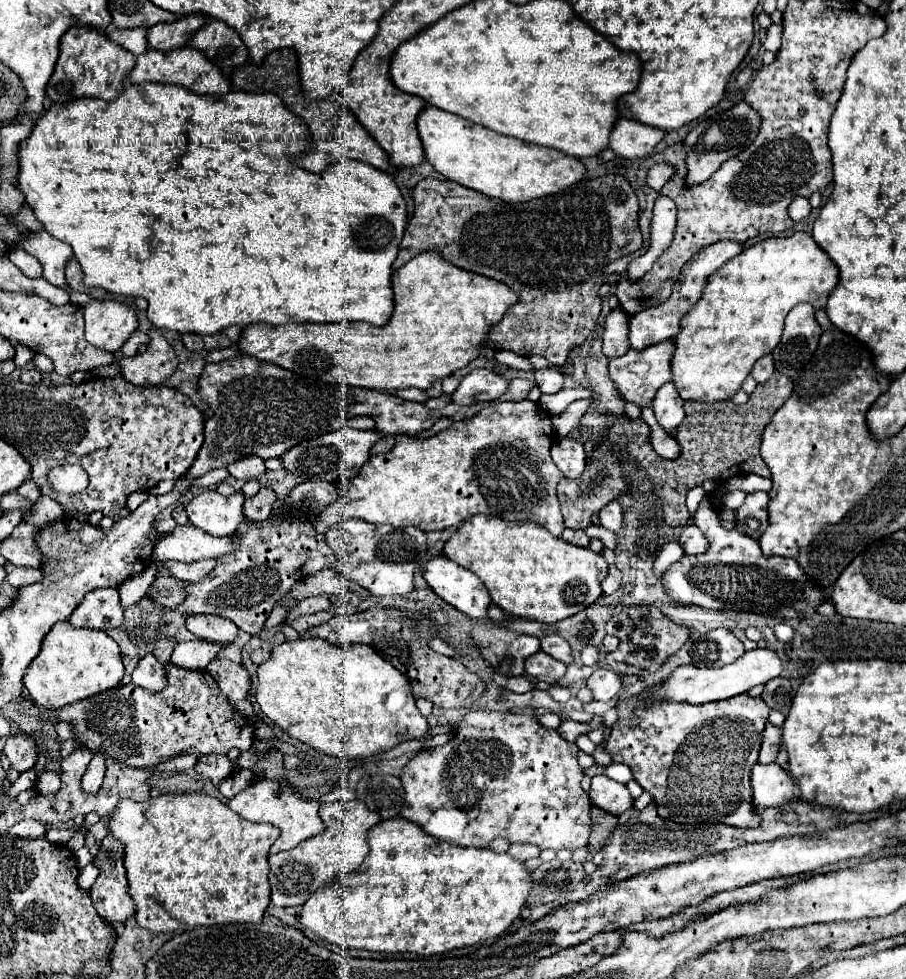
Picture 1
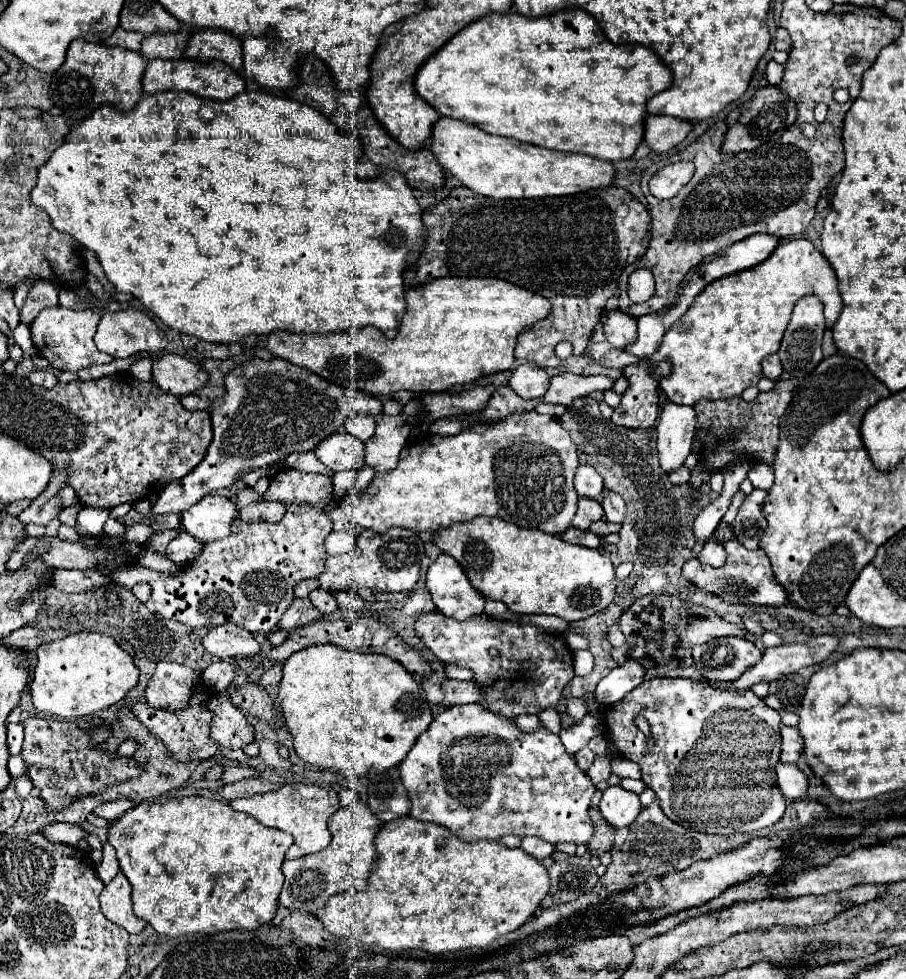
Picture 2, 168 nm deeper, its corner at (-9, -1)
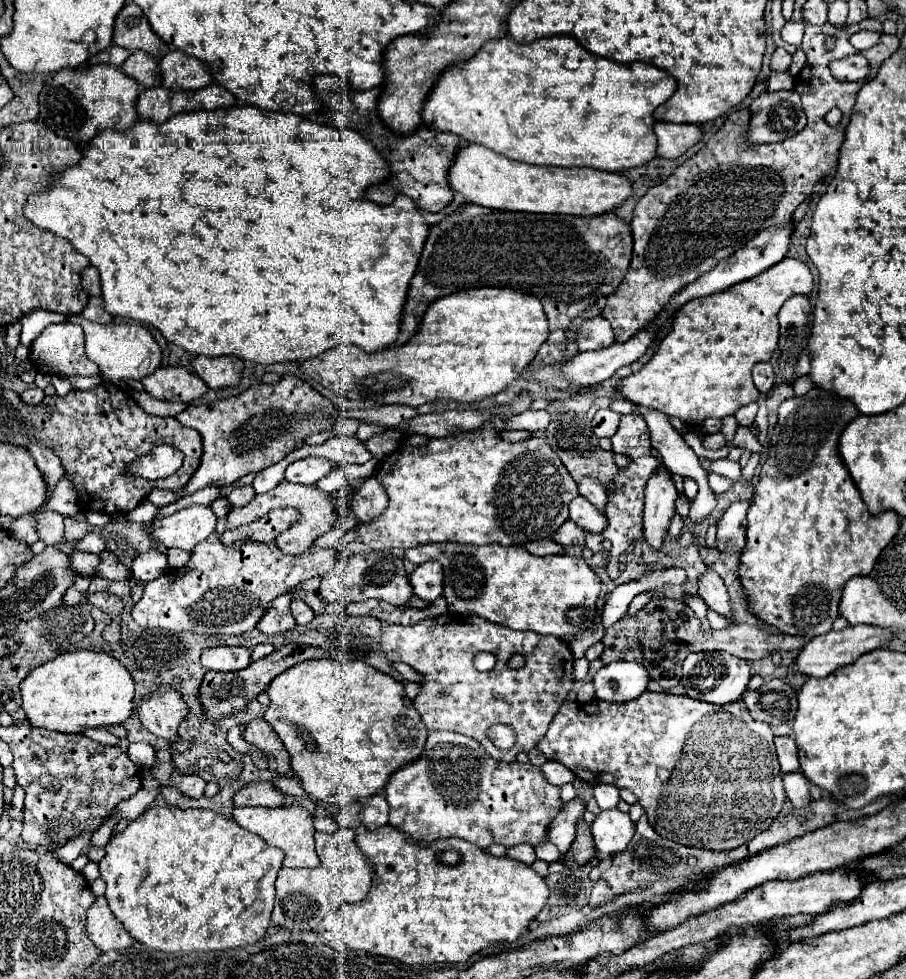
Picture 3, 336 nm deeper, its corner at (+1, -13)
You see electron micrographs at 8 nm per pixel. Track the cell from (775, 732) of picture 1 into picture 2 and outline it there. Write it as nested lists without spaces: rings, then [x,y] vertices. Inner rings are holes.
[[[782,726],[782,756],[780,762],[798,762],[798,758],[804,752],[804,740],[800,736],[798,728]]]

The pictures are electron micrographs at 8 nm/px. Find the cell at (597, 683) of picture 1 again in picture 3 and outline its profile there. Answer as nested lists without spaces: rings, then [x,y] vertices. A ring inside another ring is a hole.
[[[614,662],[602,666],[592,680],[596,700],[604,702],[628,702],[640,696],[648,686],[648,676],[642,664]]]

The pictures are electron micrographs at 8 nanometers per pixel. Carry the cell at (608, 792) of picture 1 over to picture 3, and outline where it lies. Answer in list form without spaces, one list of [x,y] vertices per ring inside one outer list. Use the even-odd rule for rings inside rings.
[[[618,808],[602,810],[590,828],[596,850],[604,854],[622,852],[634,836],[634,822],[626,812]]]

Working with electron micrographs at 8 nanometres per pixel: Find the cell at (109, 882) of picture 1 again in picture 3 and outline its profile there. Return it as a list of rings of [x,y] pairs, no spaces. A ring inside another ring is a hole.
[[[106,896],[96,898],[94,906],[88,908],[86,932],[88,932],[90,940],[102,952],[108,952],[108,950],[114,950],[114,948],[124,950],[130,944],[134,944],[134,938],[126,932],[122,922],[116,920],[116,916],[110,912]]]

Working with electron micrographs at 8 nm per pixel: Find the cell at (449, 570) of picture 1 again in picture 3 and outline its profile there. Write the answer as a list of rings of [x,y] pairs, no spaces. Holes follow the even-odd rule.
[[[424,562],[410,574],[410,584],[414,594],[424,602],[432,604],[440,596],[444,596],[444,576],[438,562]]]

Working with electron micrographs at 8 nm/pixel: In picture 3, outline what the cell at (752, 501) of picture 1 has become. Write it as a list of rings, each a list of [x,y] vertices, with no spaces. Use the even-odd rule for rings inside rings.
[[[740,500],[734,502],[724,516],[718,522],[718,550],[728,554],[728,556],[740,556],[746,548],[746,512],[750,508],[750,500]]]

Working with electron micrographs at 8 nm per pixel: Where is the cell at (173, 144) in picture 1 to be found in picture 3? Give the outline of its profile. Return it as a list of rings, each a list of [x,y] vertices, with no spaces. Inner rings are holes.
[[[244,104],[218,108],[214,112],[184,112],[162,124],[138,120],[124,132],[102,130],[88,142],[78,164],[68,166],[50,178],[52,184],[48,190],[28,196],[24,214],[38,228],[66,238],[76,252],[84,254],[90,264],[98,268],[106,312],[150,324],[160,330],[168,342],[192,354],[238,356],[256,364],[274,364],[320,356],[338,346],[338,342],[360,346],[366,352],[380,352],[396,342],[402,304],[406,302],[406,288],[416,272],[418,258],[430,230],[422,220],[420,210],[406,196],[398,196],[388,206],[364,198],[366,186],[380,182],[384,171],[389,170],[386,161],[374,152],[374,146],[354,130],[330,128],[306,118],[300,120],[294,114],[278,114]]]

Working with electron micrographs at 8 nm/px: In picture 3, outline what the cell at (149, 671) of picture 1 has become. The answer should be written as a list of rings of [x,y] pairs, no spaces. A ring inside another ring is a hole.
[[[160,684],[154,688],[154,692],[148,692],[138,706],[140,722],[146,730],[156,734],[158,738],[176,742],[178,724],[188,716],[190,708],[186,700],[182,700],[182,694],[170,686]]]

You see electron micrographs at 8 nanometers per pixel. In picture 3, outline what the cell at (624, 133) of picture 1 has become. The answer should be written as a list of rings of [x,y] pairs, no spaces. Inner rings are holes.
[[[656,122],[654,134],[658,140],[656,156],[658,158],[678,158],[682,156],[690,146],[694,146],[702,130],[694,124],[672,124],[672,122]]]

